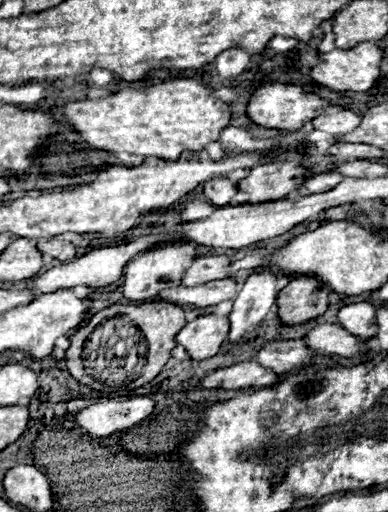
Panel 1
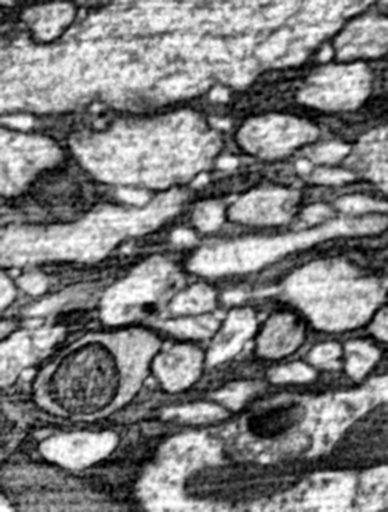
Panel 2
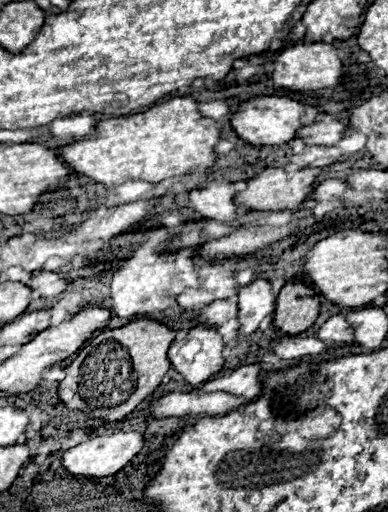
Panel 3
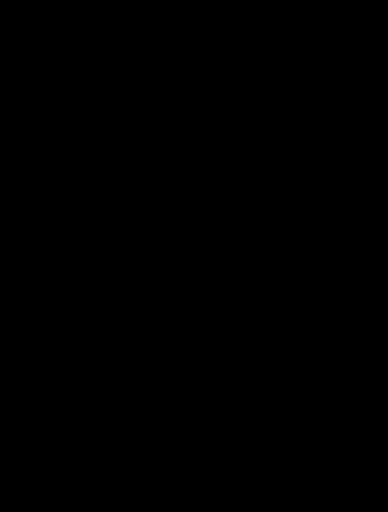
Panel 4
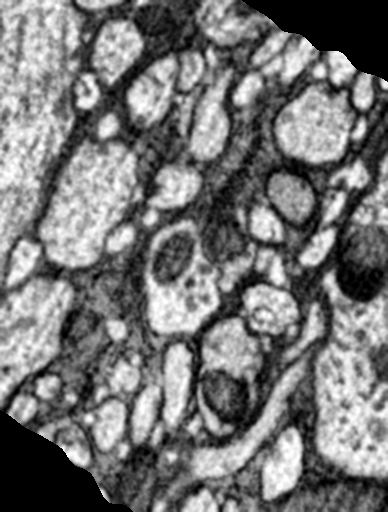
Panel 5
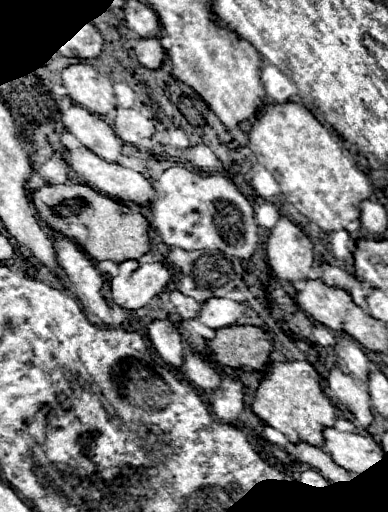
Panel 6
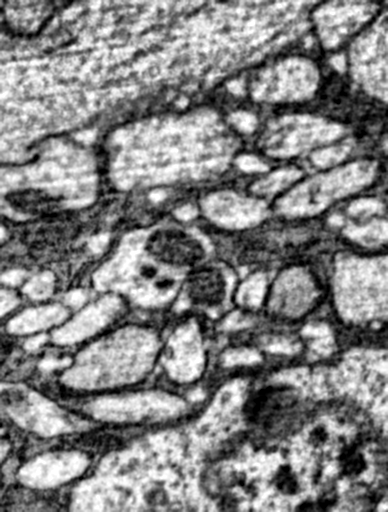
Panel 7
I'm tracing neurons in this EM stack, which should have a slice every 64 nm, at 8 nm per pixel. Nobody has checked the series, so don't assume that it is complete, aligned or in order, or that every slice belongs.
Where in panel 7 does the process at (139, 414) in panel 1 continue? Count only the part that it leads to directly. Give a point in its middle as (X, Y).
(53, 470)

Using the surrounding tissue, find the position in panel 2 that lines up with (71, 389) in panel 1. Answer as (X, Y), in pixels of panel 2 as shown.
(36, 419)

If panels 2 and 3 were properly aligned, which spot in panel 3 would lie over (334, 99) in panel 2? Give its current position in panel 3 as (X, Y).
(312, 80)

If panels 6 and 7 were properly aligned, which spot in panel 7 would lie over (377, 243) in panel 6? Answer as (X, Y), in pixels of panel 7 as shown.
(261, 130)

